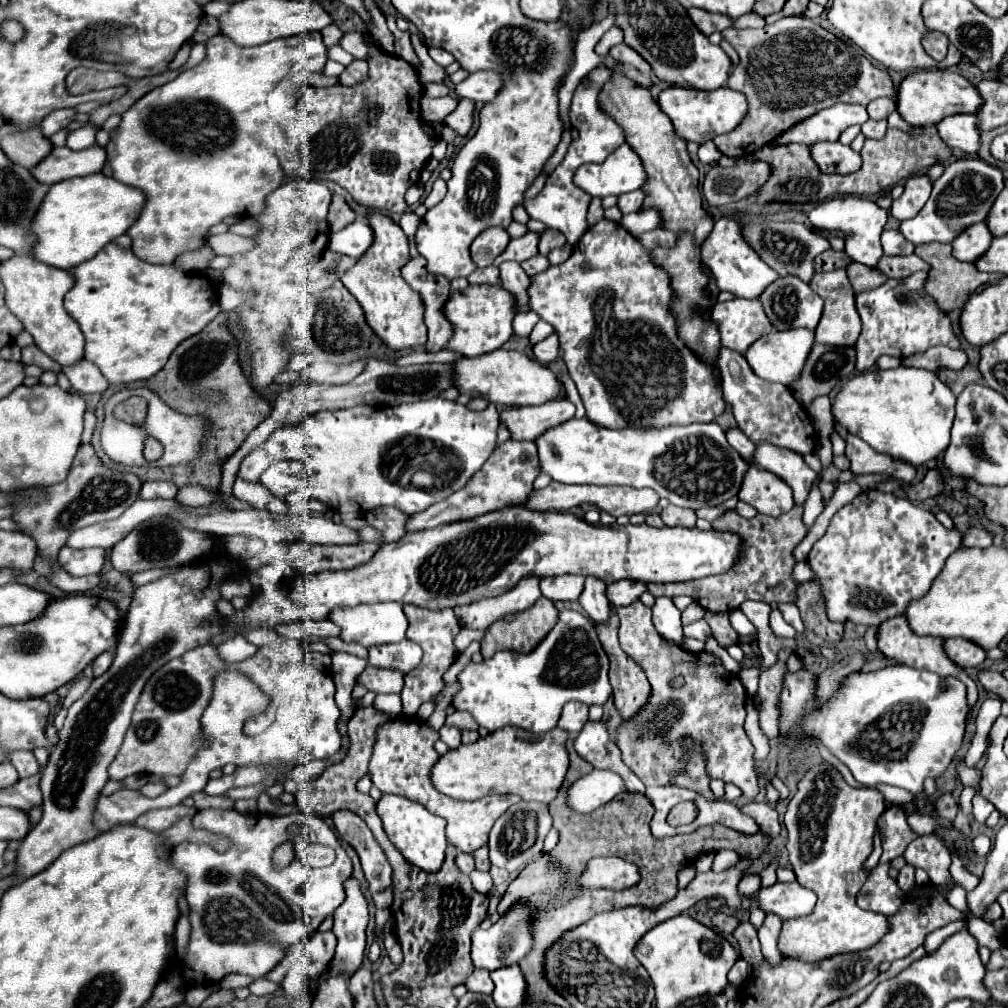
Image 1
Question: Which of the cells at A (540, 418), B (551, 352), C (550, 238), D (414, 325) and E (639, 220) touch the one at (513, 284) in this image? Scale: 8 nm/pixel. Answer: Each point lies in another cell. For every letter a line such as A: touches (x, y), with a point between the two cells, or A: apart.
A: apart
B: apart
C: apart
D: apart
E: apart

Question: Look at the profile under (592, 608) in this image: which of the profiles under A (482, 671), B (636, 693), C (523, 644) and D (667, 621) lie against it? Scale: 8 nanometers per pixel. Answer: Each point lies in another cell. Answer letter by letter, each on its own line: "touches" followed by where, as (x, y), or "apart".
A: touches (589, 618)
B: touches (607, 620)
C: apart
D: apart

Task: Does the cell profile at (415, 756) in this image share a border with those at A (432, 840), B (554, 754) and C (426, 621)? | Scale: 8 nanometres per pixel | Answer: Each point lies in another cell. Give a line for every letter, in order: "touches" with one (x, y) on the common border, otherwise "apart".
A: touches (425, 809)
B: touches (460, 799)
C: touches (408, 717)

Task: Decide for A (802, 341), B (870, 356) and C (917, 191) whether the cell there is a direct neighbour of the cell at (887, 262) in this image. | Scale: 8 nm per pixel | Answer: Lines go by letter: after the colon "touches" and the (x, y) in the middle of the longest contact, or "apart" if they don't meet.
A: apart
B: touches (908, 275)
C: apart

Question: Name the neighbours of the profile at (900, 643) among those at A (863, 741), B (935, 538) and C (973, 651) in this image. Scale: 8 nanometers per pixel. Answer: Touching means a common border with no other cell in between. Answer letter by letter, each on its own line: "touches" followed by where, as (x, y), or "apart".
A: touches (942, 676)
B: touches (889, 618)
C: touches (950, 658)

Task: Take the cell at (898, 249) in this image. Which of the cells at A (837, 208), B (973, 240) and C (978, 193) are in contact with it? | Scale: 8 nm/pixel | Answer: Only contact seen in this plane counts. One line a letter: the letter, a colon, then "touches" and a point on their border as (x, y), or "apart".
A: touches (880, 242)
B: apart
C: touches (905, 238)

